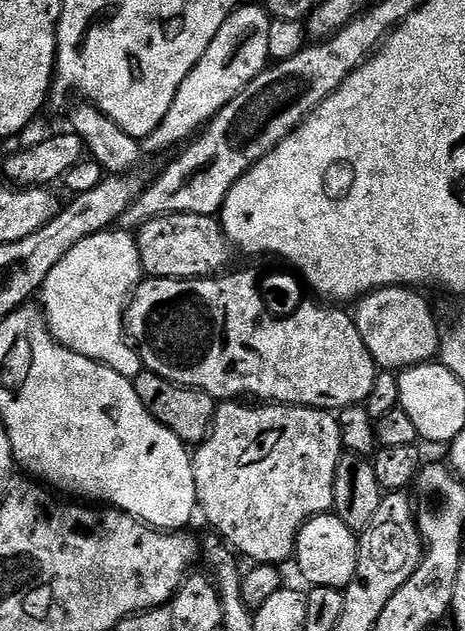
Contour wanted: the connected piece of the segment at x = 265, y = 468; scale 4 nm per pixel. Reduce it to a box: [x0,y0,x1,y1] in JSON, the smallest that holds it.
[192,401,342,565]

